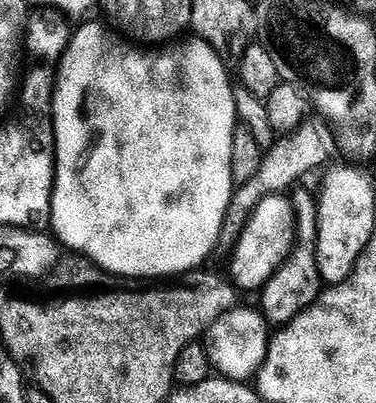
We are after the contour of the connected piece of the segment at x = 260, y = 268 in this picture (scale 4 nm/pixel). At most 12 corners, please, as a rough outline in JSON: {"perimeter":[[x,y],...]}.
{"perimeter":[[287,194],[255,207],[232,255],[231,282],[254,290],[297,237]]}

